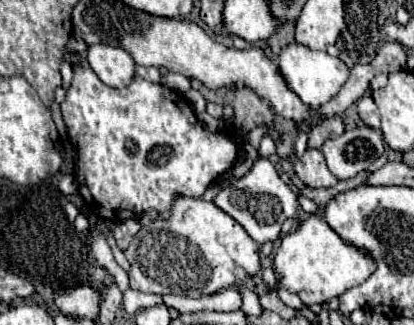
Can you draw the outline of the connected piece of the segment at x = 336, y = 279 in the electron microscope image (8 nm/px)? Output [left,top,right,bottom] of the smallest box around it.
[274,215,376,305]

